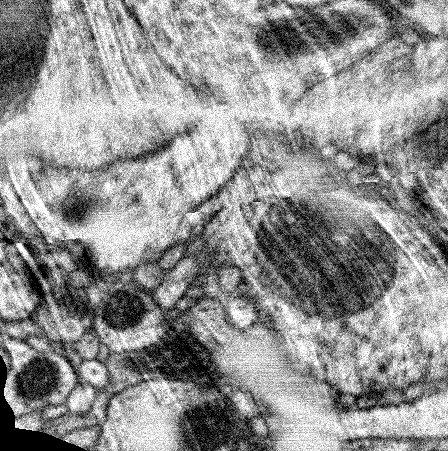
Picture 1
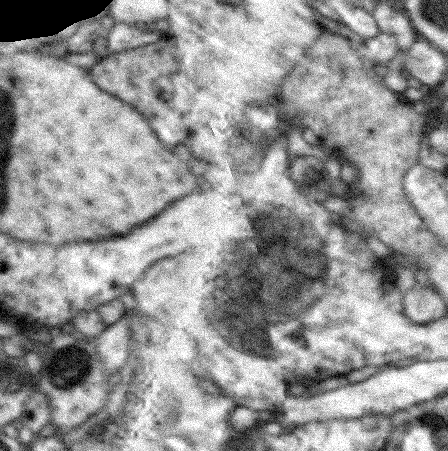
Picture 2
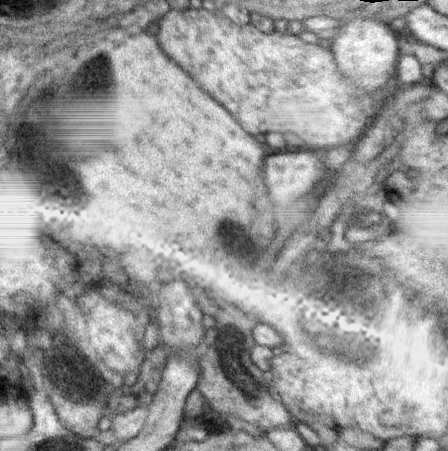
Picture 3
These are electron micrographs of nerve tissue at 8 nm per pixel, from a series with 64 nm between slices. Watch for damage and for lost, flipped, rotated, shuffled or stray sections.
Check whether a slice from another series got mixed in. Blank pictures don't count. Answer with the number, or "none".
none

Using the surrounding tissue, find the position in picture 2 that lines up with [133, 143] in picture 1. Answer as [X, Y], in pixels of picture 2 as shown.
[89, 227]

